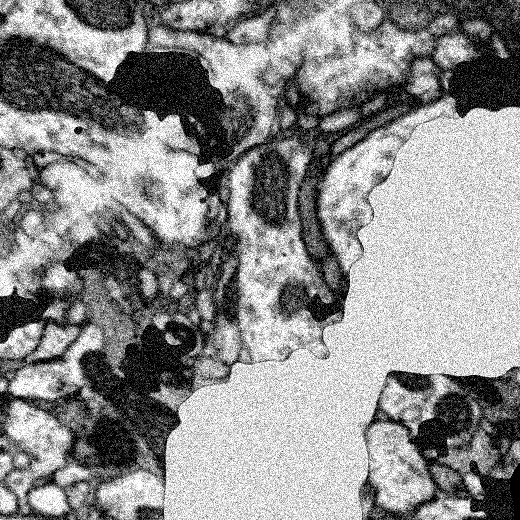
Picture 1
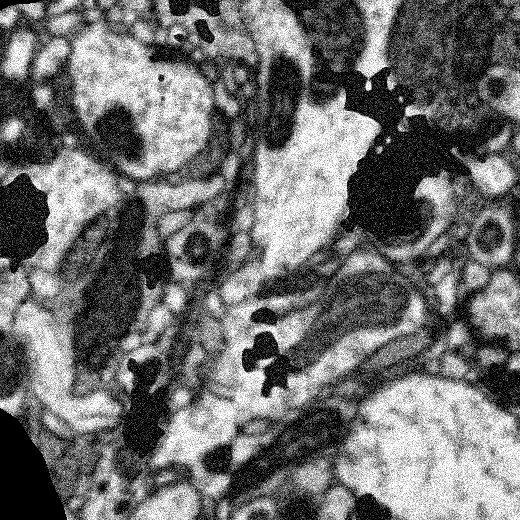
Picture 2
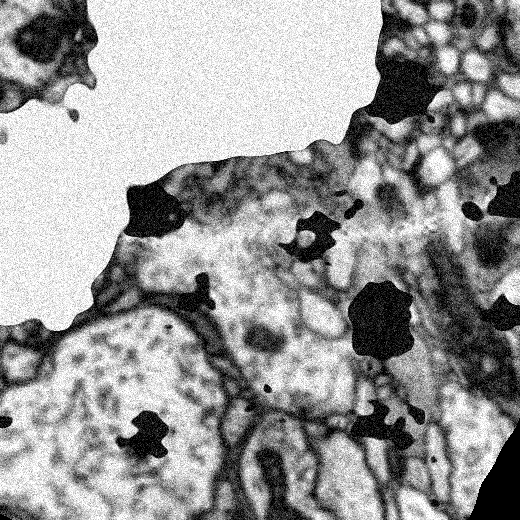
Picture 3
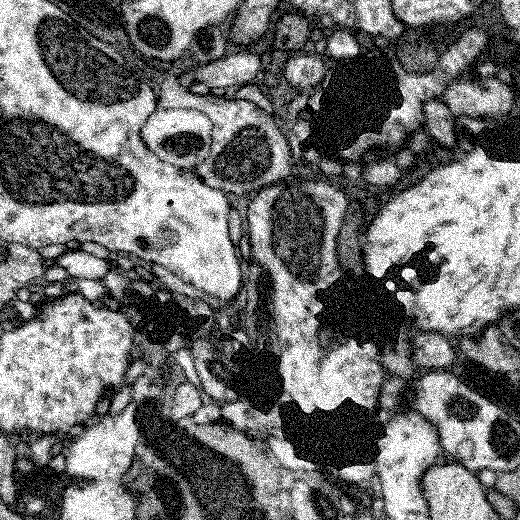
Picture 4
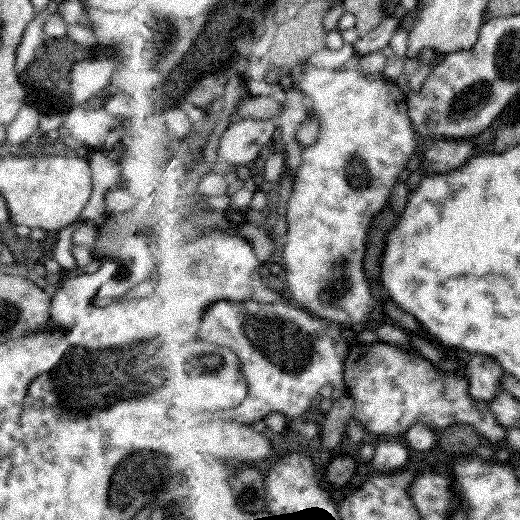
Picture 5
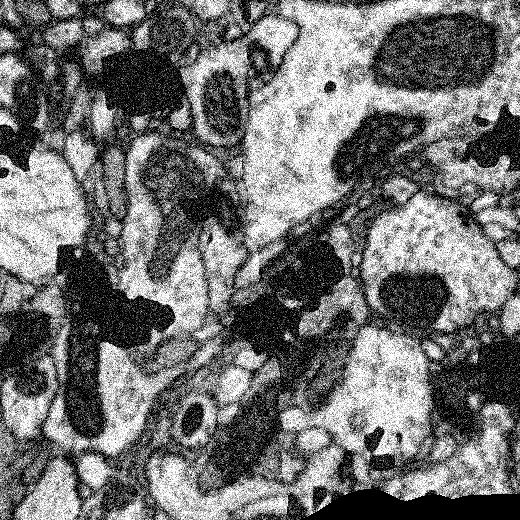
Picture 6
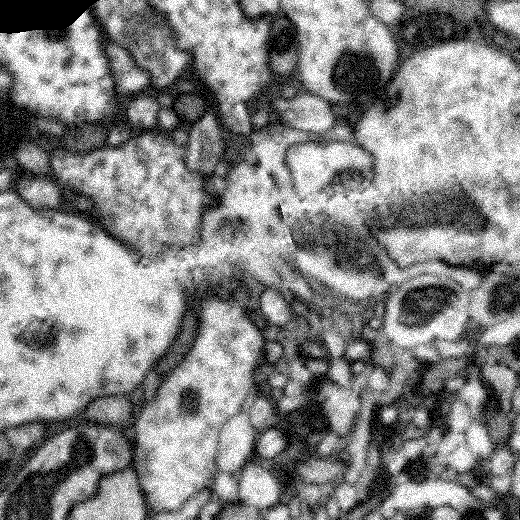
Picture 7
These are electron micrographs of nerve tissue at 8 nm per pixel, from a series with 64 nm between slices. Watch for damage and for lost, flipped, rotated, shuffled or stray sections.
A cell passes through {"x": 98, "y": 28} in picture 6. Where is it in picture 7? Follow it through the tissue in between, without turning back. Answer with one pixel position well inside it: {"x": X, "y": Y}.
{"x": 118, "y": 135}

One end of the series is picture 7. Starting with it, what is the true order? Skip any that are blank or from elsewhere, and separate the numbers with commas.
7, 3, 5, 1, 4, 2, 6

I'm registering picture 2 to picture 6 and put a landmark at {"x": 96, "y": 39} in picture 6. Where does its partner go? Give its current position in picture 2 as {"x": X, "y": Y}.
{"x": 516, "y": 304}

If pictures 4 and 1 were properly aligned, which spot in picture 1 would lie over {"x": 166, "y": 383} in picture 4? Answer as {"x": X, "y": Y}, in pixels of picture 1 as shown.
{"x": 117, "y": 339}

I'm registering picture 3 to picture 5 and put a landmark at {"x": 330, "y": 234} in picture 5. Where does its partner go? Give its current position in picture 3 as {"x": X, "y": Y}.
{"x": 217, "y": 286}

